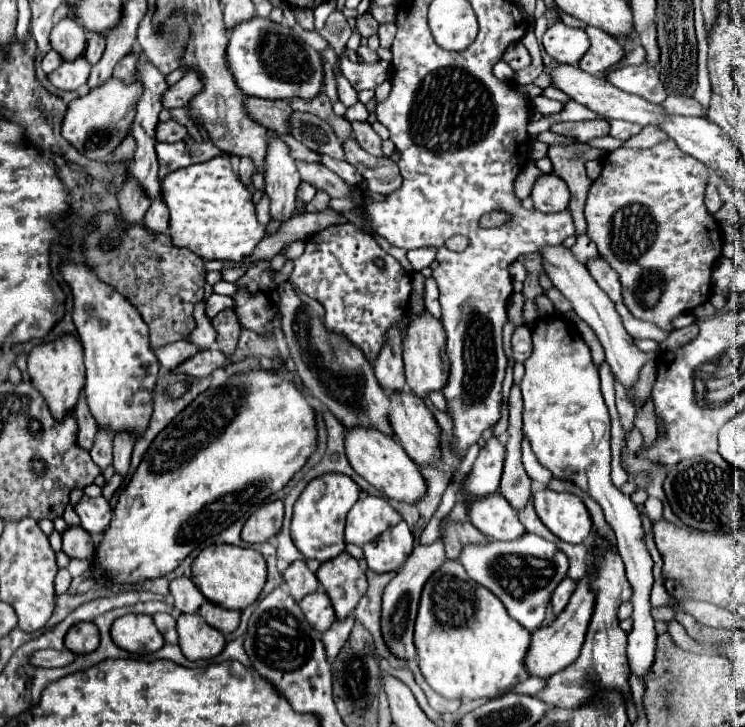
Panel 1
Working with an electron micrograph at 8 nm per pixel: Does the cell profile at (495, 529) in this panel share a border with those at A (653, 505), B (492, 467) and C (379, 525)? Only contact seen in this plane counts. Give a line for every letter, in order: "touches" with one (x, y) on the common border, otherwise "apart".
A: apart
B: touches (484, 495)
C: apart

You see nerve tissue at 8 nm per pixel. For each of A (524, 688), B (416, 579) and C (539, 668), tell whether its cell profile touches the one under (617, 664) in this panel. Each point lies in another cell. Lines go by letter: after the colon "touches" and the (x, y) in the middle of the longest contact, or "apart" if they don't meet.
A: touches (540, 689)
B: apart
C: touches (586, 631)

